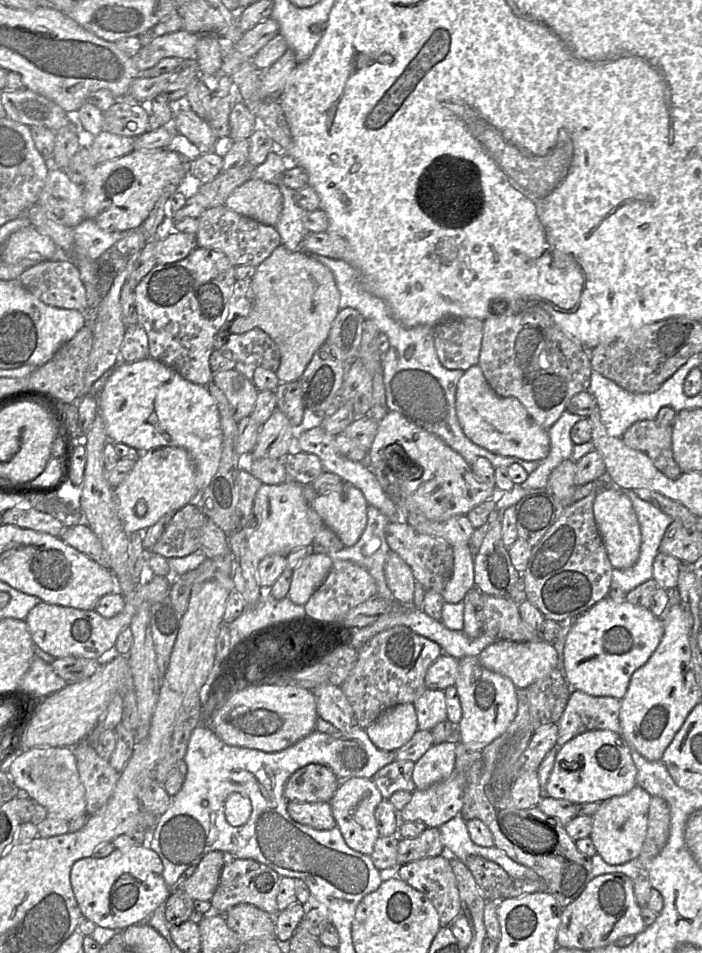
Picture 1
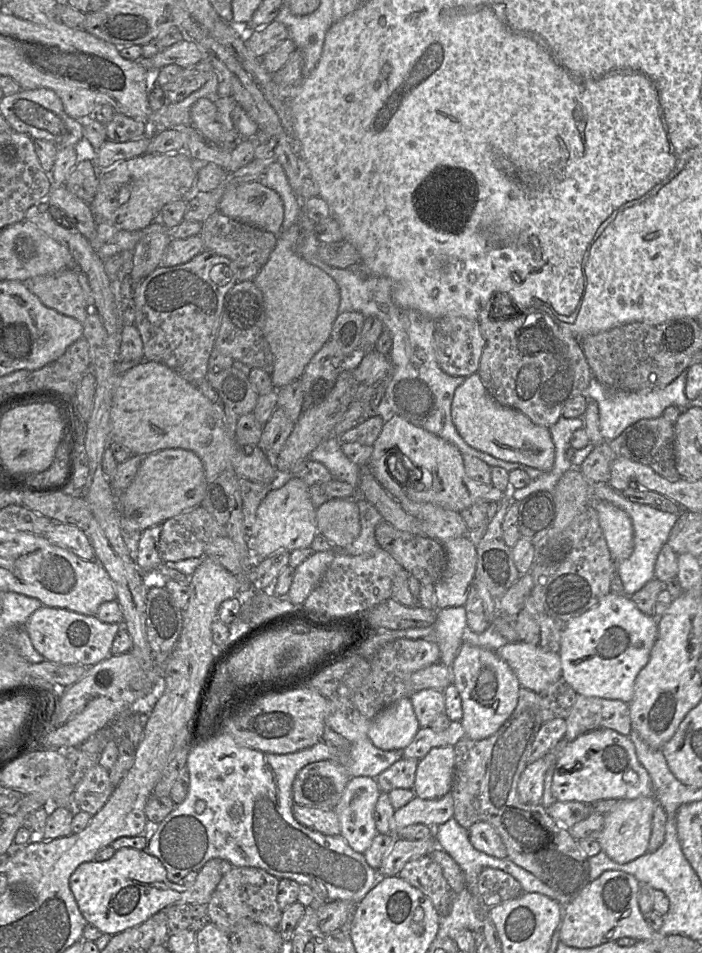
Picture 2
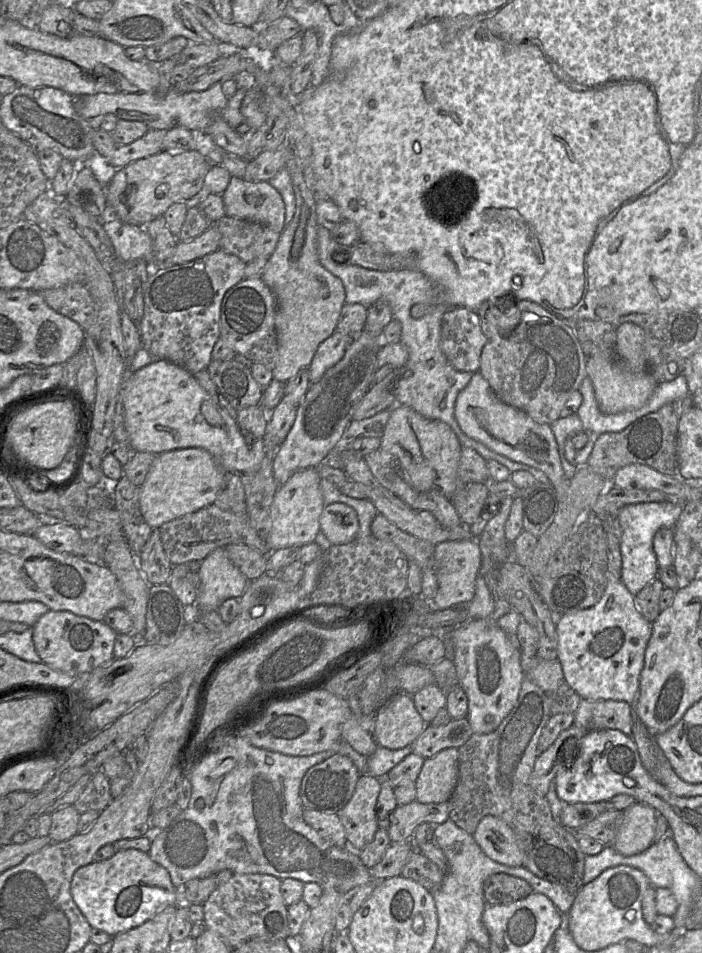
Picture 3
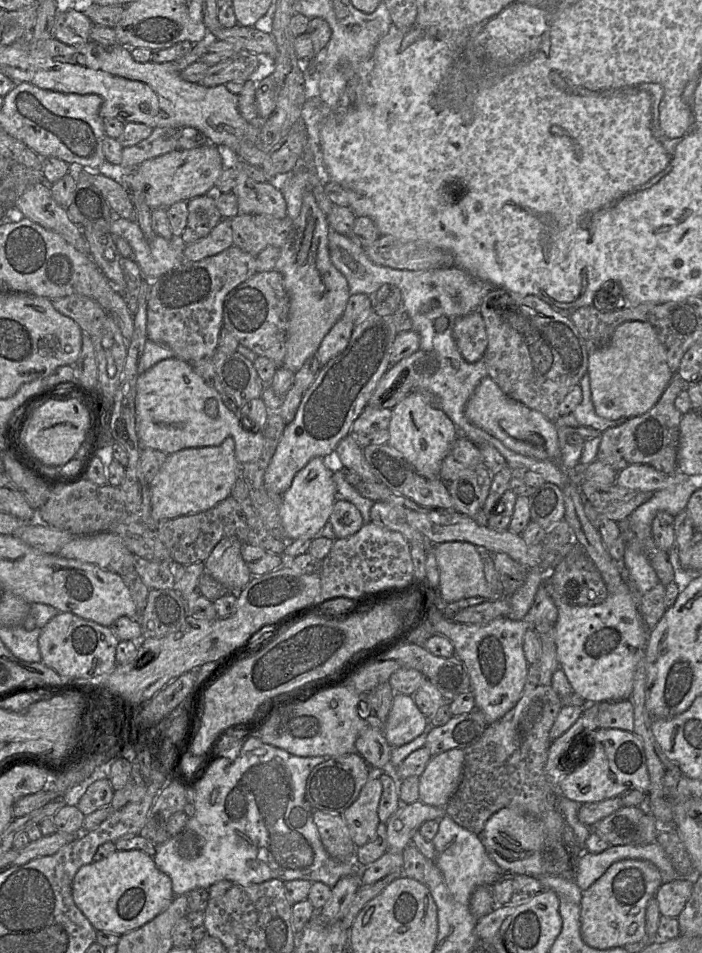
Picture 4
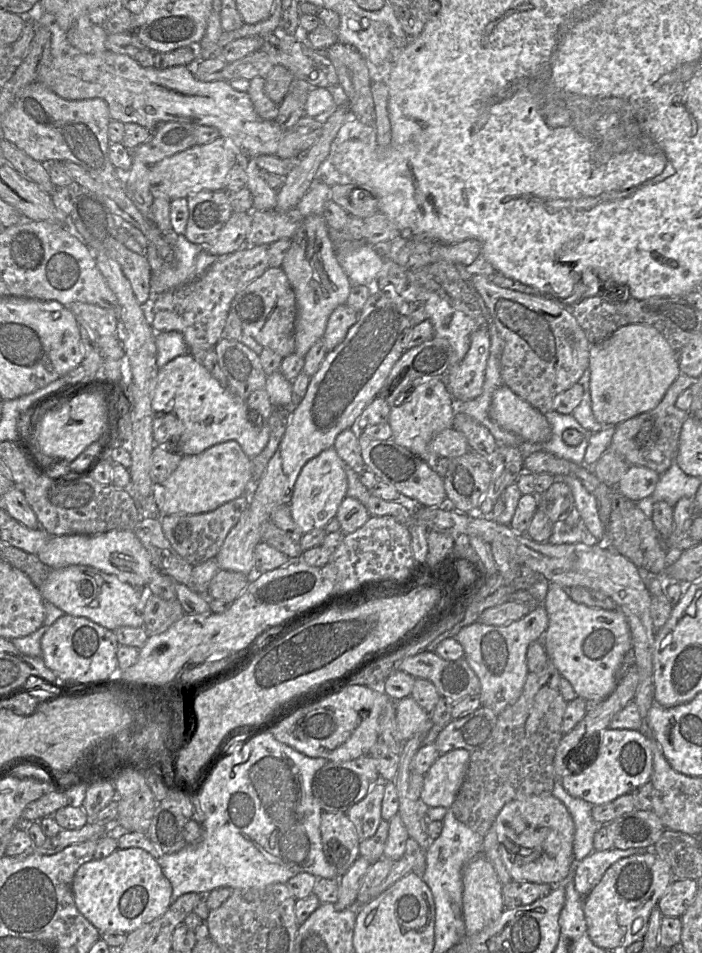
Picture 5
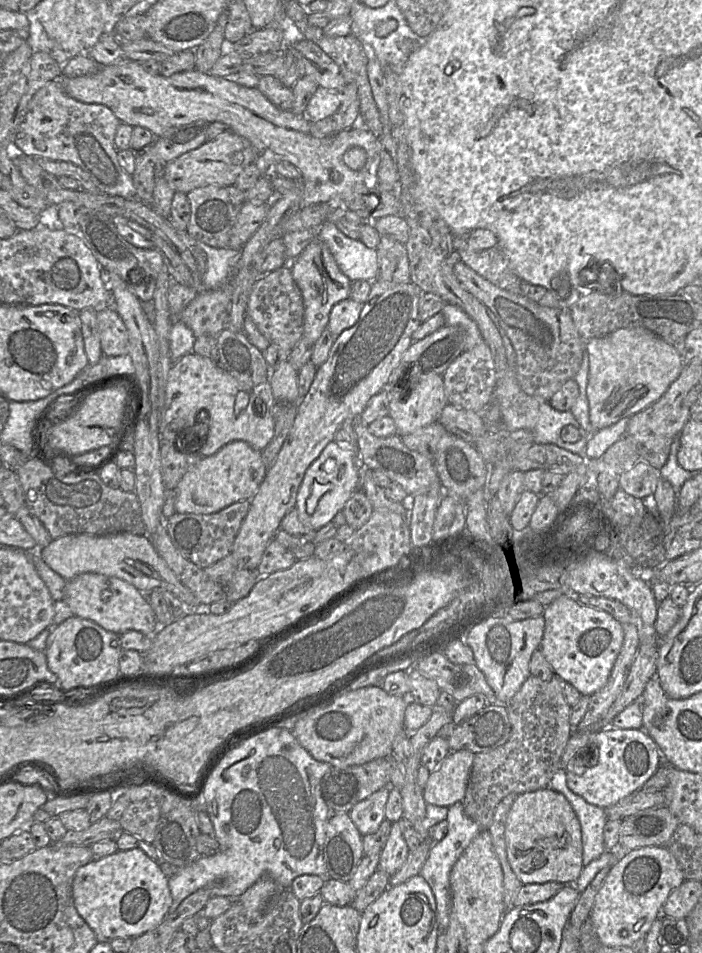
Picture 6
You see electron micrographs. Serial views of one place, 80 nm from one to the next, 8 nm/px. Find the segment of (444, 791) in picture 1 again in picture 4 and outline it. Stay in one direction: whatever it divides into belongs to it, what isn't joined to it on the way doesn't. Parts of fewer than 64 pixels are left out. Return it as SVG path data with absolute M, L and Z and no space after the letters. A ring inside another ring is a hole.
M420 800L410 804L401 804L386 824L388 850L391 852L403 852L403 850L412 843L413 835L419 831L423 823L429 820L440 820L445 815L445 807L427 805Z

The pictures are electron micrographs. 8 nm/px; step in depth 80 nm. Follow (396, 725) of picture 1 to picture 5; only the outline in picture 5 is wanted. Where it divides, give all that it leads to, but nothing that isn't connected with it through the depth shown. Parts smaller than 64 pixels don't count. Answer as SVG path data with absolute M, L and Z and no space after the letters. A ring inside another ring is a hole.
M411 696L395 702L398 732L403 741L407 741L425 727L430 714Z

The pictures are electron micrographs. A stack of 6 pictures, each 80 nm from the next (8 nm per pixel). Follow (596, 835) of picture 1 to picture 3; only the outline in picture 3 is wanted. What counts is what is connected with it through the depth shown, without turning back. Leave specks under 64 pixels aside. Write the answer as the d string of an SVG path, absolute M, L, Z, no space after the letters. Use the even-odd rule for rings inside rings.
M636 801L623 810L623 820L611 846L625 856L642 853L654 842L656 816L653 807Z

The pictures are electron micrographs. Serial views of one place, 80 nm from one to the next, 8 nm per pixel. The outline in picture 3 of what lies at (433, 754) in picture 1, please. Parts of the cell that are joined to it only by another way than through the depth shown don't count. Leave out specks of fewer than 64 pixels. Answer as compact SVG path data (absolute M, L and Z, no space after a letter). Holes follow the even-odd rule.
M445 748L426 758L416 784L416 796L420 803L447 802L458 779L458 748Z

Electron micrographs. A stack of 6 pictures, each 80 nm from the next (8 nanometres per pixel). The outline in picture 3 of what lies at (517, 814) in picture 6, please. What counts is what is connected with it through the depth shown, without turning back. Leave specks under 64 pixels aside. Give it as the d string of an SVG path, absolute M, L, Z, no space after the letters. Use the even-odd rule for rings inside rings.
M485 816L477 825L473 837L492 860L512 867L523 866L524 853L514 831L502 819Z

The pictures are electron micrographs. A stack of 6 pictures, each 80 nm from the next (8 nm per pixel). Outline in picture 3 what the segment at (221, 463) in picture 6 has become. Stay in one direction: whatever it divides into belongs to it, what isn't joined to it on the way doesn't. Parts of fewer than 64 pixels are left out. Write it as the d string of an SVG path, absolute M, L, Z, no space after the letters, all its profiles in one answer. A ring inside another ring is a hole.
M185 448L155 456L144 482L139 486L139 507L151 528L214 503L225 485L226 472L205 449Z

